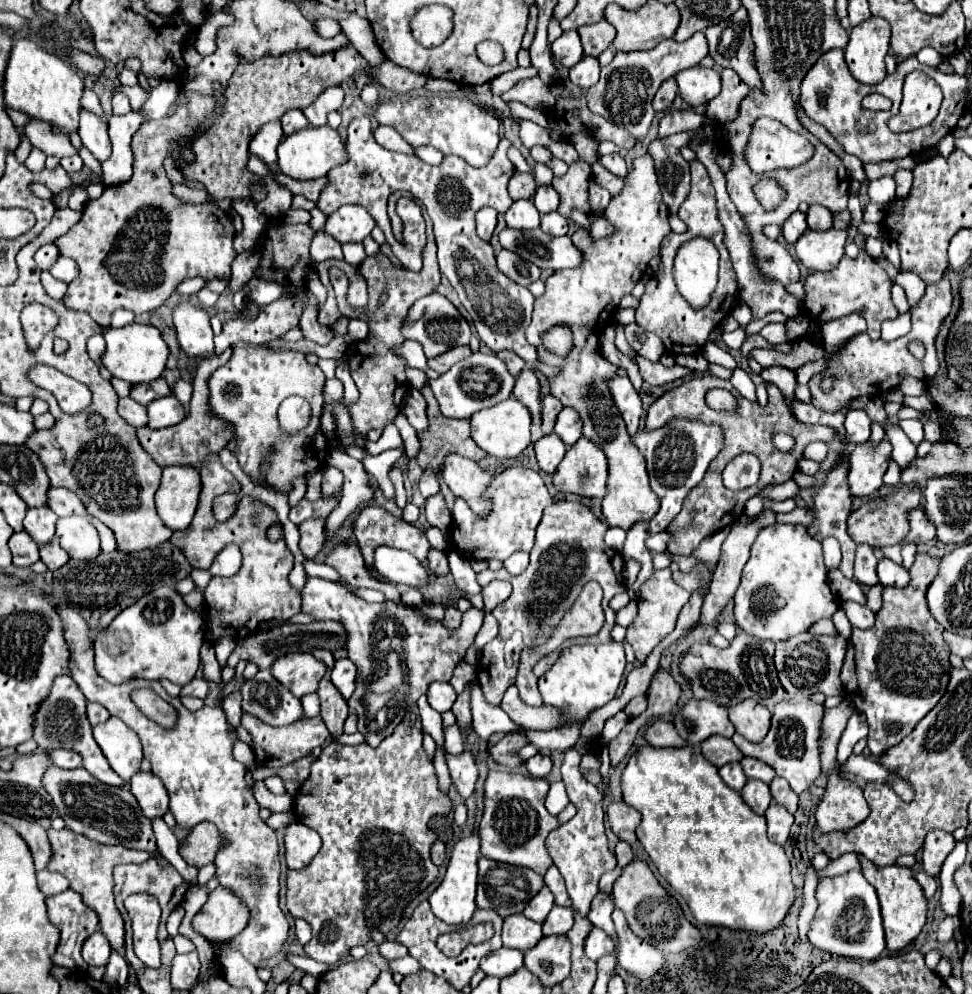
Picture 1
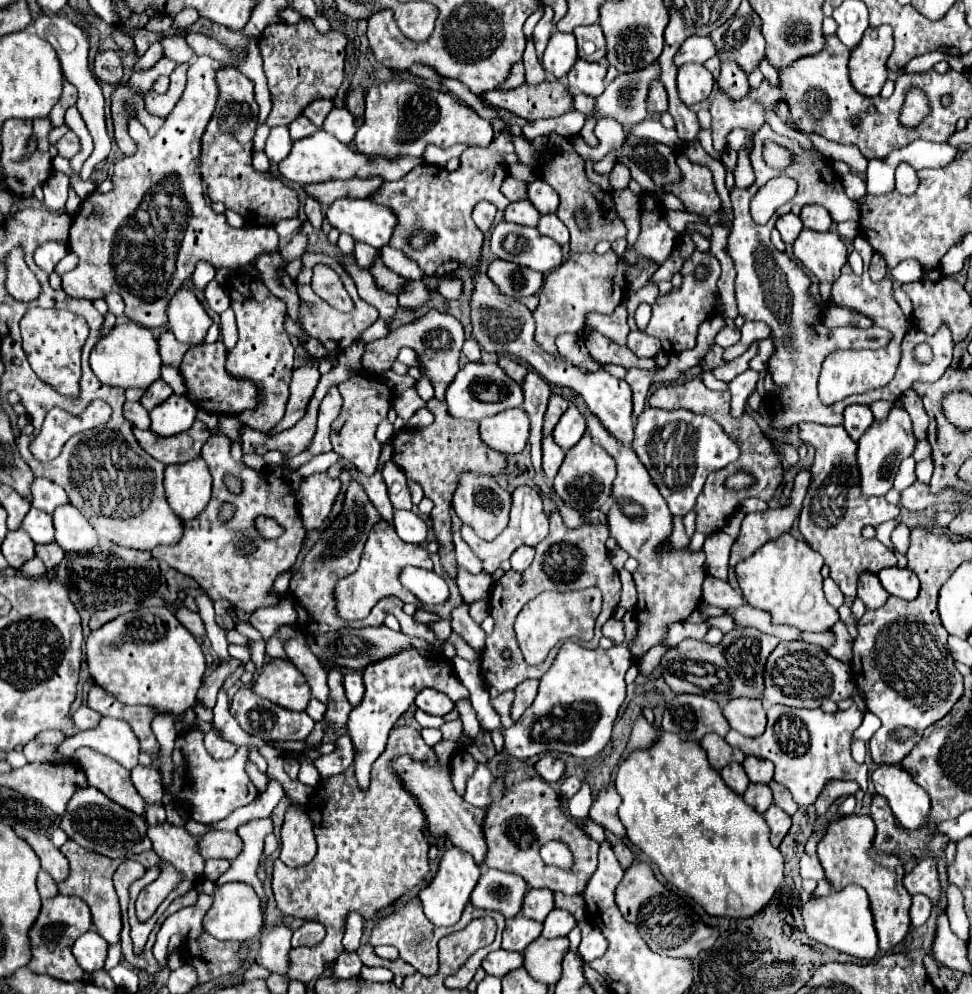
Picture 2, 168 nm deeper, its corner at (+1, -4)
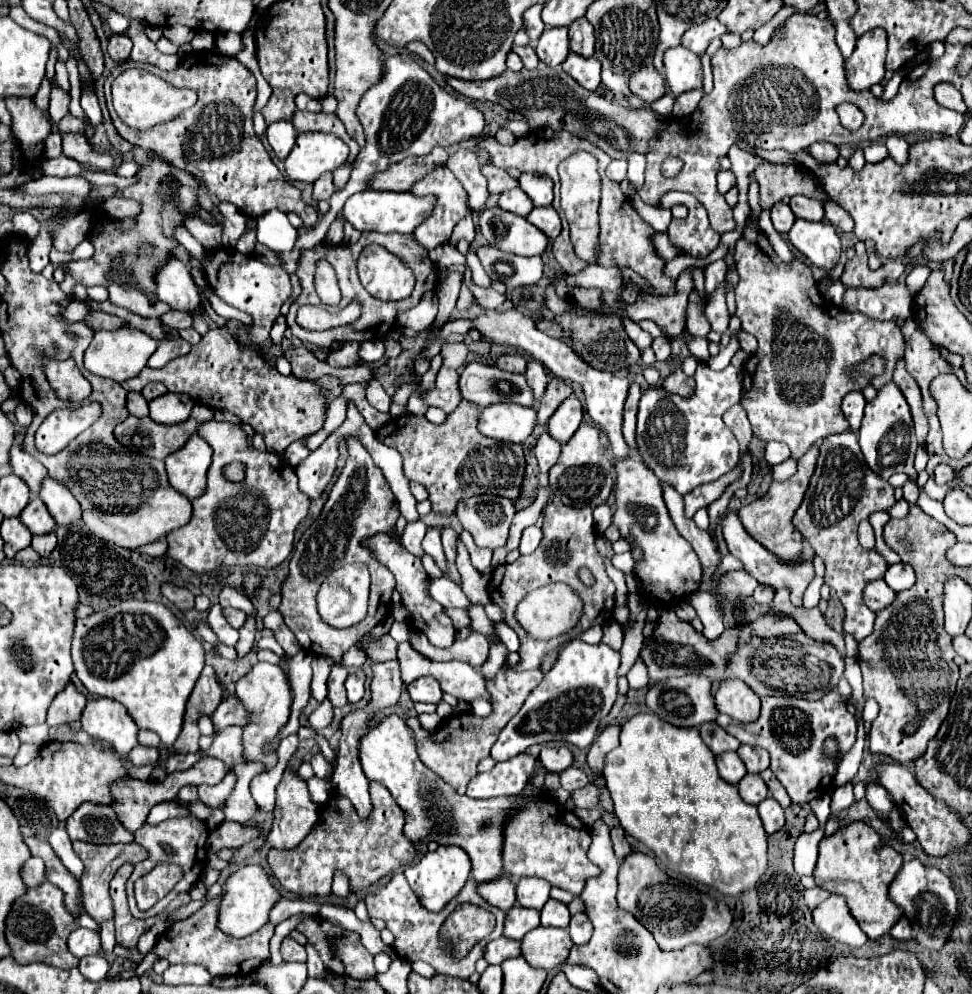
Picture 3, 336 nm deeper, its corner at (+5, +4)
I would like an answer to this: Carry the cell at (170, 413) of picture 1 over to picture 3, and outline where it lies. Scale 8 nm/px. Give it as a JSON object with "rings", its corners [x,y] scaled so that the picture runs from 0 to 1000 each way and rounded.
{"rings":[[[172,394],[172,396],[153,404],[153,412],[155,412],[153,419],[162,427],[184,427],[194,421],[199,406],[201,404],[197,402],[197,398]]]}

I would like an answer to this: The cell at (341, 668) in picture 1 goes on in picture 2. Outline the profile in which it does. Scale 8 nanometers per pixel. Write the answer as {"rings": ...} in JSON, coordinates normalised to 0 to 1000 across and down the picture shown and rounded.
{"rings":[[[359,676],[359,678],[355,678],[355,696],[357,696],[357,702],[359,702],[359,706],[363,710],[371,708],[373,696],[376,696],[371,676]]]}

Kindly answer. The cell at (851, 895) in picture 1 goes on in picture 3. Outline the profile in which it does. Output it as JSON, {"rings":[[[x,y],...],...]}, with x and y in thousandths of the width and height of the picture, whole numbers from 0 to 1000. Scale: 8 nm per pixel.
{"rings":[[[855,899],[849,907],[845,907],[836,915],[836,928],[847,940],[876,954],[886,954],[894,946],[890,938],[884,934],[878,920],[873,918],[873,911],[869,909],[869,901]]]}

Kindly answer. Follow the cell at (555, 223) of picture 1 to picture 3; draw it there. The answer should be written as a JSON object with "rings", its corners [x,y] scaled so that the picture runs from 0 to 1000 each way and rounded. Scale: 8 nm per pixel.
{"rings":[[[569,207],[548,209],[546,215],[542,217],[542,221],[546,225],[550,225],[557,233],[561,233],[565,237],[565,241],[571,241],[577,233],[577,221],[575,221],[575,215],[569,211]]]}

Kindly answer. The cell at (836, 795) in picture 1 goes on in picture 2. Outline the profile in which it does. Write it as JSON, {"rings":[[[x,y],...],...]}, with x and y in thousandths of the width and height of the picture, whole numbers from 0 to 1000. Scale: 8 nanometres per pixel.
{"rings":[[[882,819],[869,821],[853,829],[851,841],[841,851],[841,861],[857,897],[865,897],[865,893],[873,889],[882,889],[892,897],[904,944],[904,956],[913,958],[919,952],[923,952],[935,938],[937,901],[929,895],[927,889],[931,881],[929,867],[923,861],[898,855],[898,843],[900,843],[900,829],[894,821],[882,821]]]}

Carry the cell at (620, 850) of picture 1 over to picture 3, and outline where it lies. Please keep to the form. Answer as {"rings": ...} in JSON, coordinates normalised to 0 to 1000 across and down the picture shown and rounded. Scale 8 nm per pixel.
{"rings":[[[639,831],[629,833],[629,845],[631,845],[633,861],[635,861],[637,865],[641,865],[641,863],[643,863],[643,861],[649,857],[649,851],[647,851],[647,847],[645,847],[643,837],[641,837],[641,833],[639,833]]]}

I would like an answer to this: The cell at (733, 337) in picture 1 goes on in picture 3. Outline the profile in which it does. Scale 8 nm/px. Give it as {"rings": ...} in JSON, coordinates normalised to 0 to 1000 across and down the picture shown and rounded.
{"rings":[[[742,286],[734,298],[731,304],[725,308],[725,318],[731,326],[731,332],[746,336],[750,332],[750,310],[746,306],[746,286]]]}

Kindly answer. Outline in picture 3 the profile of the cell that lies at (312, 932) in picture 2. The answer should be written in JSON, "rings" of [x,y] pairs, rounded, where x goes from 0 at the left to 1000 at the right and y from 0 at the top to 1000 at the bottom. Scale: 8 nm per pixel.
{"rings":[[[316,948],[316,976],[318,976],[318,984],[324,984],[324,982],[330,982],[334,972],[332,972],[332,966],[326,958],[326,954],[322,954],[322,950]]]}

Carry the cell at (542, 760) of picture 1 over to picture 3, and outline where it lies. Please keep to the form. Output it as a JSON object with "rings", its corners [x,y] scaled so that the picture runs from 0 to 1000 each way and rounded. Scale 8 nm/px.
{"rings":[[[577,751],[577,753],[559,753],[555,759],[555,767],[563,777],[579,777],[581,773],[587,771],[590,767],[590,759],[585,753]]]}

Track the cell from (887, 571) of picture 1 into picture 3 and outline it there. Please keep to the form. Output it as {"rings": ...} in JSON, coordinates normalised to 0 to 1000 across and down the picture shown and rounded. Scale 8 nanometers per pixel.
{"rings":[[[917,567],[910,575],[910,581],[915,592],[919,592],[921,596],[927,596],[927,594],[935,594],[939,588],[941,588],[941,575],[935,567]]]}

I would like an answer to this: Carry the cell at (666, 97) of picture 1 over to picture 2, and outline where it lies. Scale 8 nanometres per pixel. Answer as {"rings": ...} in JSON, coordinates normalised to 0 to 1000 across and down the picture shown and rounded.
{"rings":[[[672,80],[668,85],[668,95],[666,95],[666,111],[668,113],[684,113],[686,111],[686,93],[678,80]]]}

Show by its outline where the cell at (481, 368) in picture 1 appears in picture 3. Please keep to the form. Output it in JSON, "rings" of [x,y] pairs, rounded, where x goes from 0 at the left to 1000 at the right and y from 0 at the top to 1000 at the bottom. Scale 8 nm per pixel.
{"rings":[[[487,362],[478,366],[472,378],[474,400],[491,406],[493,410],[511,404],[530,404],[536,408],[548,408],[548,394],[540,384],[540,378],[526,376],[509,366],[497,366]]]}

